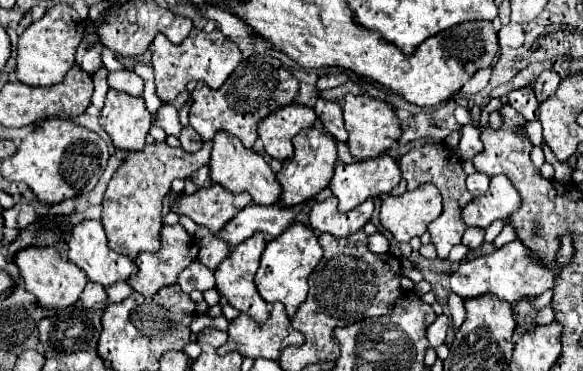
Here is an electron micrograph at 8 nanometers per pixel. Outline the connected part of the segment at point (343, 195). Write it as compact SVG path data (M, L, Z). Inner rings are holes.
M386 154L364 160L364 162L354 162L354 164L338 164L334 170L334 176L330 180L330 190L338 198L338 210L348 212L362 204L368 198L376 198L382 194L388 194L392 188L396 188L400 182L400 168L398 162Z

